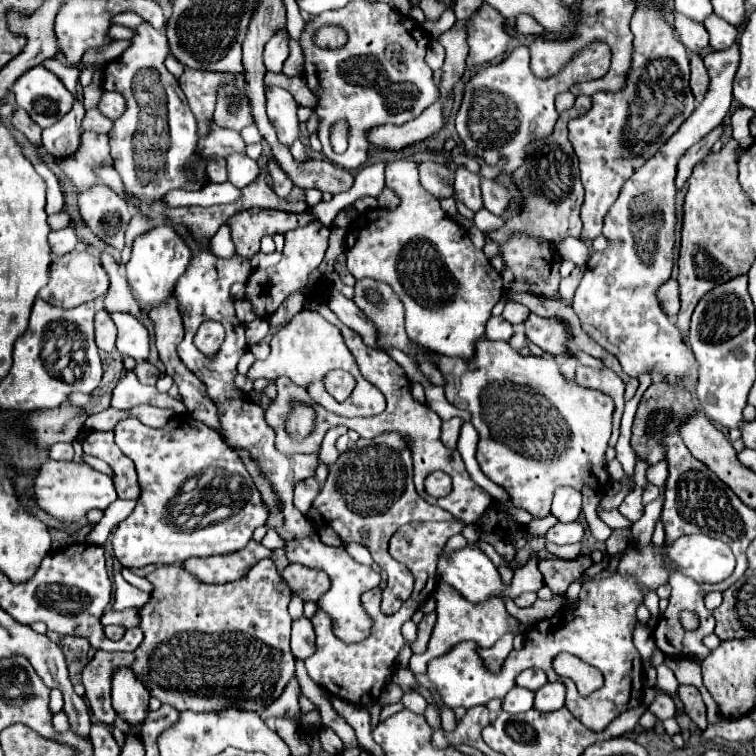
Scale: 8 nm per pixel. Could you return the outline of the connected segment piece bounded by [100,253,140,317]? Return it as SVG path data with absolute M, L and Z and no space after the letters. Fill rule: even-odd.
M100 253L100 259L102 259L102 265L110 277L110 287L108 287L108 293L104 297L104 309L108 313L122 311L122 313L132 313L138 317L140 307L138 307L136 299L132 299L130 285L126 281L124 273L120 271L120 265L110 255L104 255L104 253Z

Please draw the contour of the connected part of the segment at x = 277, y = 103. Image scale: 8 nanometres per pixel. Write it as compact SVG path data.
M266 85L266 109L280 143L290 147L298 139L298 117L296 117L298 105L294 97L282 87Z

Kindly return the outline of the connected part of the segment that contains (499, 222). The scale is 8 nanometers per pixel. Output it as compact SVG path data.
M482 209L482 211L478 211L478 213L474 215L474 225L476 225L480 231L484 231L484 233L492 233L492 231L498 231L498 229L504 225L504 219L488 213L486 209Z

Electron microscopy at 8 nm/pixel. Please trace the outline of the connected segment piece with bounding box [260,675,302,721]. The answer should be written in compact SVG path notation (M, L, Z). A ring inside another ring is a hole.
M294 675L288 687L284 689L284 693L272 705L268 705L268 709L264 709L260 717L264 717L264 721L276 719L276 717L286 717L286 719L296 717L296 713L300 713L300 695L302 695L302 689Z

